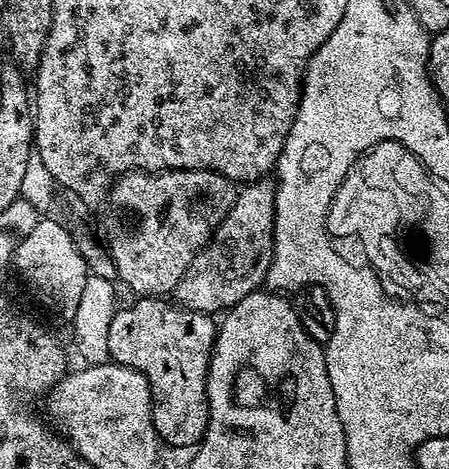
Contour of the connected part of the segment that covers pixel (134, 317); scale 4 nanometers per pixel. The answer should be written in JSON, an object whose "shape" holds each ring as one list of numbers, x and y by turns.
{"shape":[[140,296,133,306,117,309,110,321,109,359,117,366,129,366,142,372,152,393,152,423,156,436,165,447,195,447,208,431,208,362,216,345,217,323,209,315,187,310,160,296]]}

